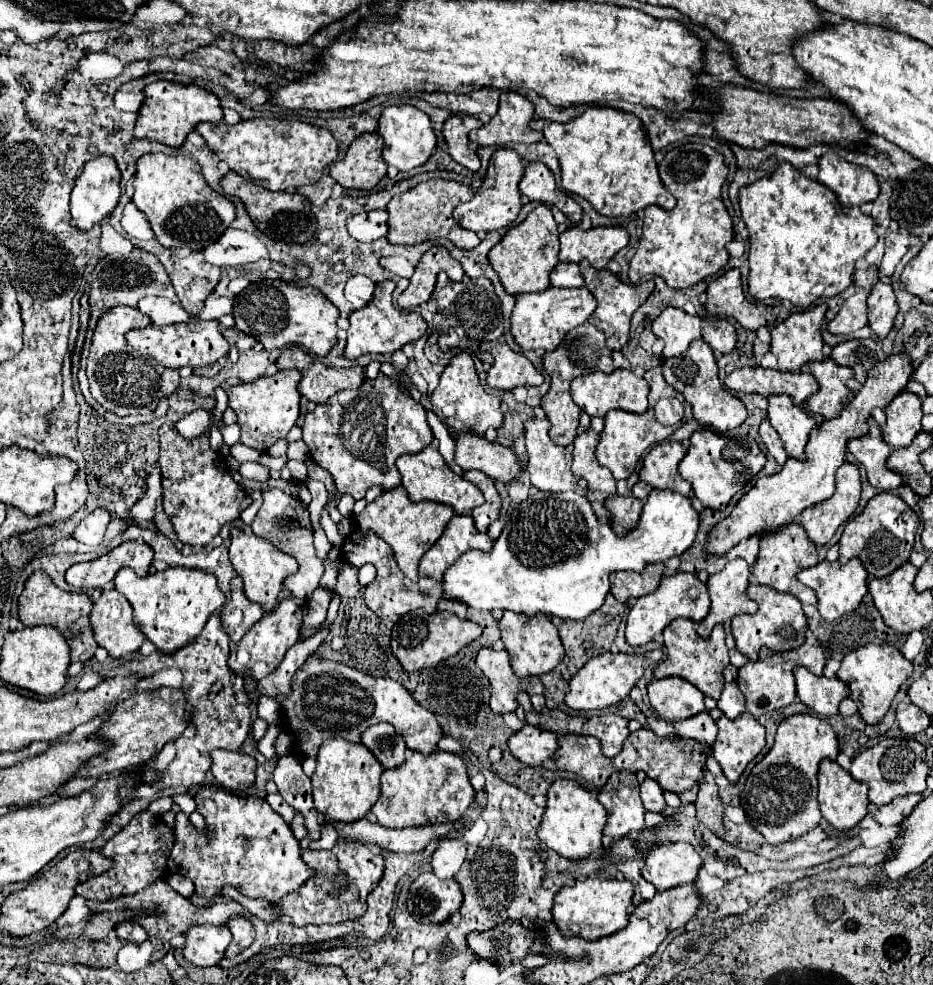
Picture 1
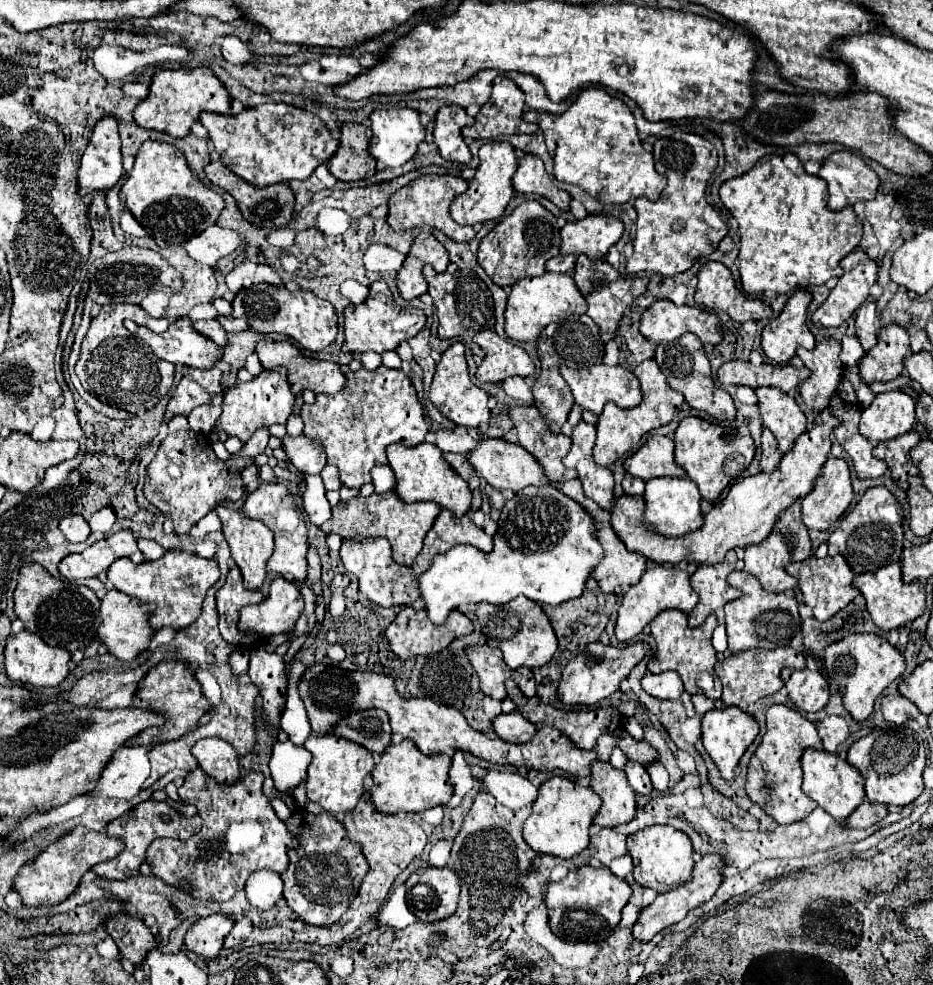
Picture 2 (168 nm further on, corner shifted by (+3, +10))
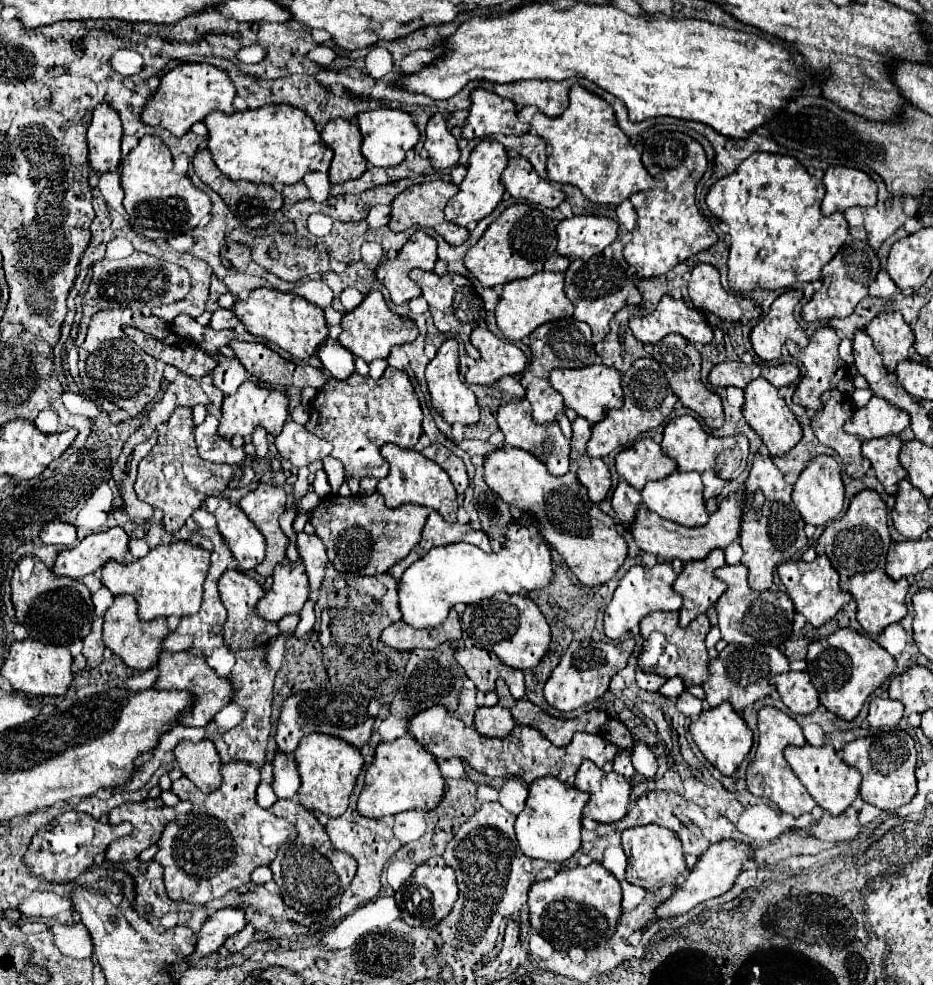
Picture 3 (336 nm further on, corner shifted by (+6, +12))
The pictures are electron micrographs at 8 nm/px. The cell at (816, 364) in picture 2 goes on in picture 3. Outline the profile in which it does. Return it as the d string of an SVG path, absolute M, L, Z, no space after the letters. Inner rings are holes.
M820 328L820 330L816 330L814 332L814 336L810 338L810 344L800 352L800 346L796 344L796 342L792 342L792 340L788 340L788 344L786 344L786 348L788 348L788 352L798 360L798 362L802 362L804 364L804 368L806 368L806 374L802 376L802 380L798 382L798 386L796 386L796 392L794 392L794 396L792 396L792 400L794 400L794 404L802 404L804 408L812 408L812 410L820 410L822 408L822 402L820 402L820 396L826 392L826 390L832 390L832 388L836 388L836 384L838 384L838 380L840 378L844 378L848 372L846 372L846 364L840 360L840 356L838 356L838 344L840 344L840 338L838 338L838 334L834 332L834 328Z

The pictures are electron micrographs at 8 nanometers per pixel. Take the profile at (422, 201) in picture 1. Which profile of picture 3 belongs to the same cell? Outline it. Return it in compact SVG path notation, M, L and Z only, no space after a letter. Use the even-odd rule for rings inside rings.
M432 180L432 182L414 184L414 186L406 188L404 192L400 192L400 196L396 196L392 200L392 214L390 214L388 228L394 232L402 232L402 230L408 230L410 226L418 224L422 228L434 228L448 244L454 244L454 246L464 244L468 238L468 230L448 222L444 216L444 206L456 192L458 192L458 186L454 182L444 182L444 180Z

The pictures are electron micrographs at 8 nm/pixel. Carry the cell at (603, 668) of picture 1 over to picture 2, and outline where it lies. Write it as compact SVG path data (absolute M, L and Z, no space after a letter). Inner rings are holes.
M601 642L587 644L585 650L571 664L567 664L563 674L561 674L559 688L557 688L557 694L561 696L561 702L563 704L593 706L599 700L607 698L609 694L619 690L619 682L629 676L631 668L639 660L637 656L639 654L635 654L635 650L631 646L627 646L627 648L613 648L613 646L605 646Z

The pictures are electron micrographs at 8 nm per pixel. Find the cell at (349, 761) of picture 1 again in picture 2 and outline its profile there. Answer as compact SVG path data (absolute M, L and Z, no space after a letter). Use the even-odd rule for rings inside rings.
M335 734L325 736L311 736L303 744L311 752L311 764L307 774L307 798L315 804L319 804L329 814L349 812L359 802L363 788L363 778L373 770L373 758L369 750L363 750L363 746L355 742L347 742L345 738L339 738Z

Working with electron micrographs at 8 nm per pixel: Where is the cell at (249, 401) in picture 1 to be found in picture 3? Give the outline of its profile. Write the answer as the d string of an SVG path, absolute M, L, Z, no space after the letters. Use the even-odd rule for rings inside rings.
M246 380L240 384L240 388L226 396L222 402L222 418L220 418L220 426L218 426L218 434L226 440L230 440L232 436L240 434L240 436L250 436L252 430L256 426L262 426L268 430L268 434L278 436L278 432L282 430L282 426L288 420L288 398L284 392L276 390L276 388L268 388L268 386L256 386L252 380Z

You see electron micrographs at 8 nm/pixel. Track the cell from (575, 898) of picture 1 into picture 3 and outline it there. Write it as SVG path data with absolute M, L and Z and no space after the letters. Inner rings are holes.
M592 862L588 866L574 866L560 870L552 880L534 882L528 892L528 908L530 908L530 922L532 928L538 930L544 938L554 938L552 946L556 950L570 950L572 946L580 946L584 950L594 948L602 940L608 940L616 930L616 920L620 916L620 884L618 880L604 870L600 862Z

